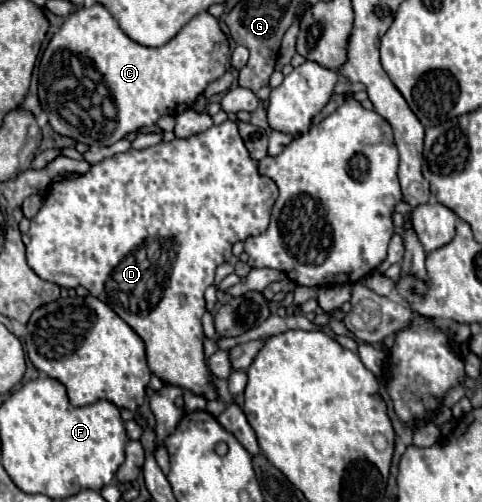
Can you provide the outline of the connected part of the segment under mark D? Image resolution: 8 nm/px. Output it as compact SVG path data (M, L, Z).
M227 119L225 123L213 125L211 129L191 135L187 139L173 139L169 143L161 141L161 143L141 149L141 151L129 149L125 153L117 153L113 157L107 157L107 159L95 163L87 173L81 173L77 179L63 179L63 181L51 183L49 193L45 195L43 207L31 219L31 227L29 227L31 243L27 245L27 263L41 279L55 283L59 287L65 287L65 289L85 287L93 297L107 303L143 339L151 373L155 373L169 385L183 385L185 389L191 389L193 393L205 395L207 399L215 399L217 393L215 393L213 385L209 383L209 371L207 371L205 357L203 357L203 327L201 327L201 317L205 313L203 293L209 285L213 285L215 269L221 263L229 261L233 243L245 241L251 235L255 237L267 229L269 215L275 205L275 197L279 197L279 187L275 185L275 181L271 181L269 177L263 177L259 173L257 161L247 153L247 147L245 147L243 139L239 137L237 121Z

